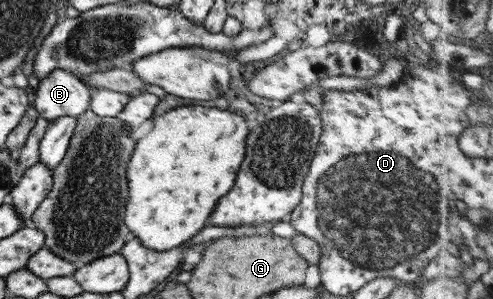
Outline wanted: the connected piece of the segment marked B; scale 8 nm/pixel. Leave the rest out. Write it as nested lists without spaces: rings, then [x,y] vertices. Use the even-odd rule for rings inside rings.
[[[59,69],[52,70],[47,73],[47,76],[41,78],[37,89],[33,90],[32,94],[34,96],[33,108],[47,122],[59,116],[79,116],[88,109],[90,101],[90,89],[79,80],[78,76]]]

